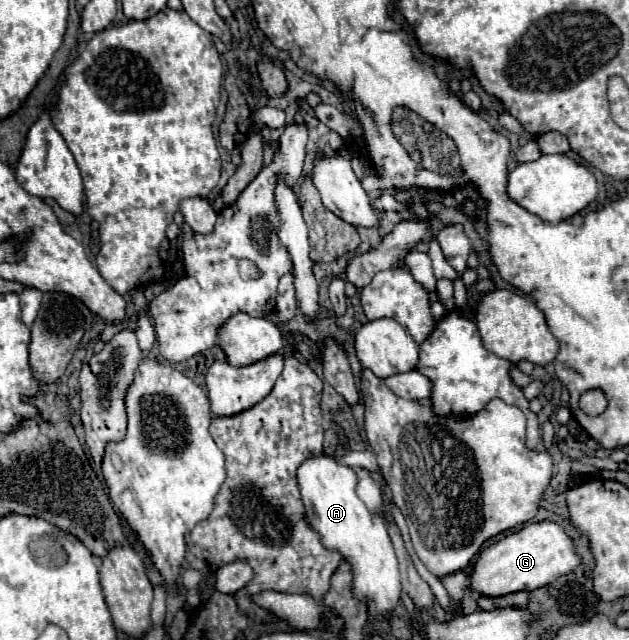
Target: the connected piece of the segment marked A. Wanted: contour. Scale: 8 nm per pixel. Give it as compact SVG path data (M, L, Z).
M326 454L312 456L298 468L298 486L306 520L320 534L324 548L340 552L340 556L352 564L352 592L372 604L372 616L368 616L368 620L392 612L402 594L398 560L386 524L372 516L366 504L356 496L356 468L338 466L338 462Z

